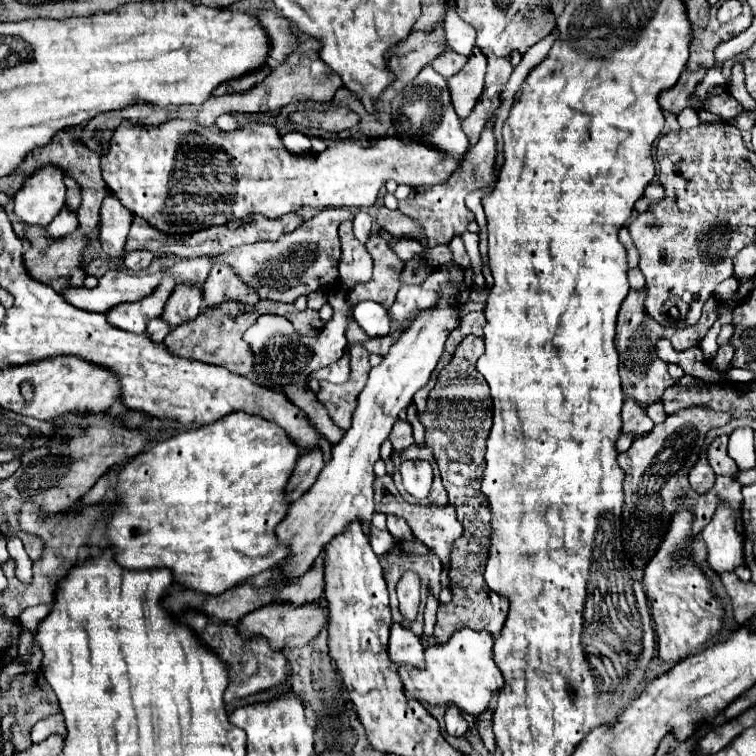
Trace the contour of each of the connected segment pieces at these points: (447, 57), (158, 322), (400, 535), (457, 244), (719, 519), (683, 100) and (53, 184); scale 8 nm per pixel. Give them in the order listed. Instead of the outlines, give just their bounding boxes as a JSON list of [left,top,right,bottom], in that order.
[[432,50,468,78],[146,318,170,344],[388,516,414,542],[450,236,470,270],[702,506,744,574],[658,70,706,114],[14,166,66,226]]

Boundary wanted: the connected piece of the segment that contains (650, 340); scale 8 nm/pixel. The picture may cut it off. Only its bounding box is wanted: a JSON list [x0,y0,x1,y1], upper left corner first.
[616,292,670,408]

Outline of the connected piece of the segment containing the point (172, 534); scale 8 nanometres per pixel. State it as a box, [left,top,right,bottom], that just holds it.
[106,412,300,596]

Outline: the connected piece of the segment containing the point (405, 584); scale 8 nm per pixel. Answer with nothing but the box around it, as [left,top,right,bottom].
[398,576,420,620]

